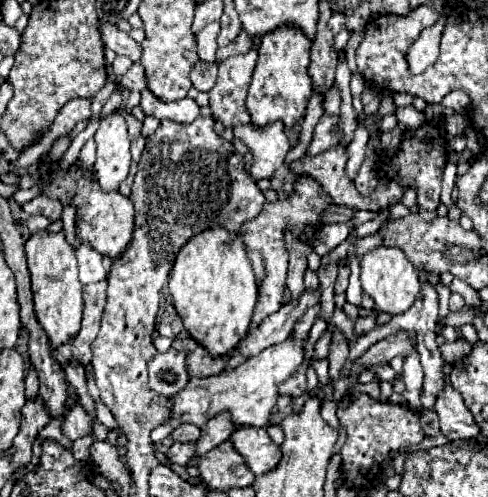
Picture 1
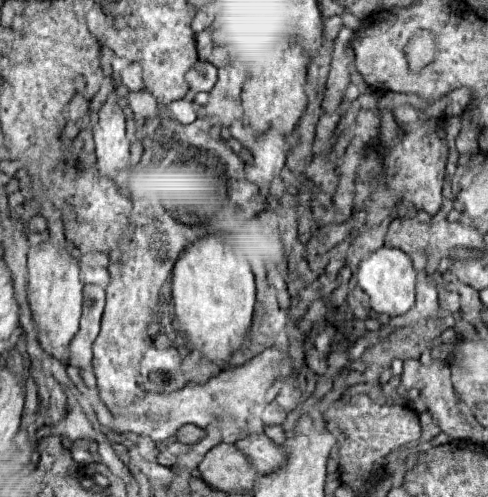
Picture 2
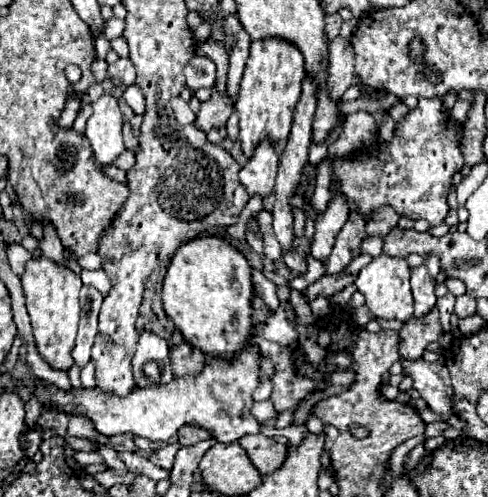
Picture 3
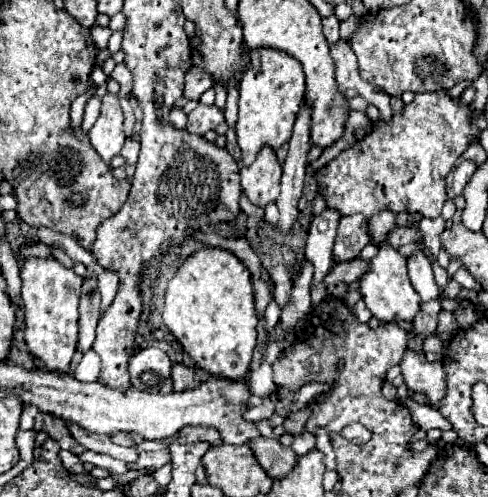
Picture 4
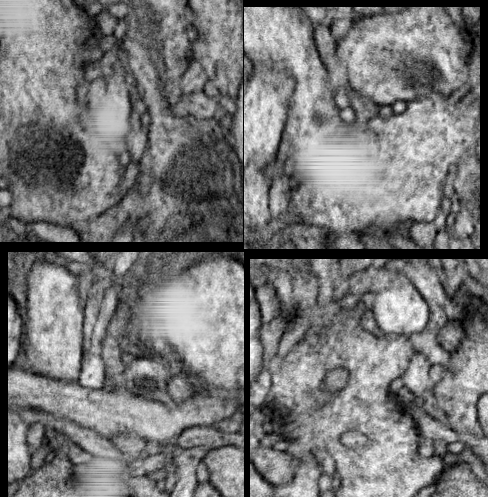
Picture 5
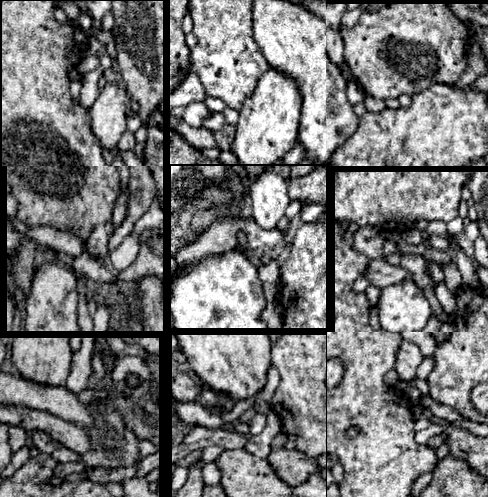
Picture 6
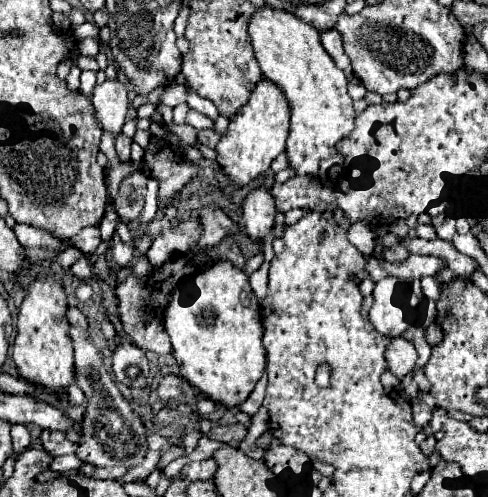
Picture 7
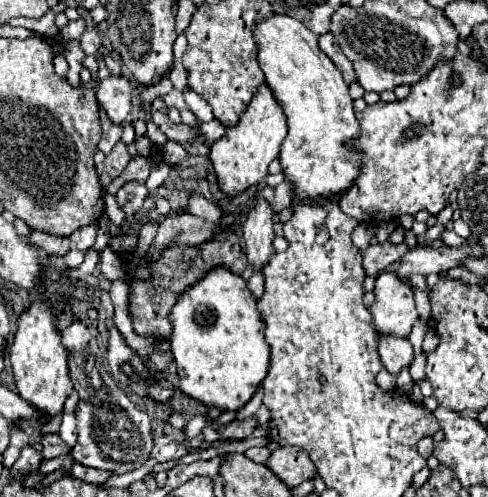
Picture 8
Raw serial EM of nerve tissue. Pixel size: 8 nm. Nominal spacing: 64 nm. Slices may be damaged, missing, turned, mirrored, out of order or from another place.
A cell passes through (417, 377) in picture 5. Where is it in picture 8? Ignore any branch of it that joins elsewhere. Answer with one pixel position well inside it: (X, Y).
(396, 353)

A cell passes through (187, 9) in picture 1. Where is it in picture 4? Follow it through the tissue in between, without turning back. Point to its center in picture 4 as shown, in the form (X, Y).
(183, 183)

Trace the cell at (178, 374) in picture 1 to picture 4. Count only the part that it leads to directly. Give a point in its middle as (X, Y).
(150, 359)

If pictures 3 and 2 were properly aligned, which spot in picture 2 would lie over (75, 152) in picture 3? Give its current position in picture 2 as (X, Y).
(82, 157)

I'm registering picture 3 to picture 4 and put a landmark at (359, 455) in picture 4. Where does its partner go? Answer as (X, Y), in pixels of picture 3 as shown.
(357, 451)

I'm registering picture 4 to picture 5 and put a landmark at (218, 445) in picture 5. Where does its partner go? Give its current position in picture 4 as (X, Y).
(219, 444)

